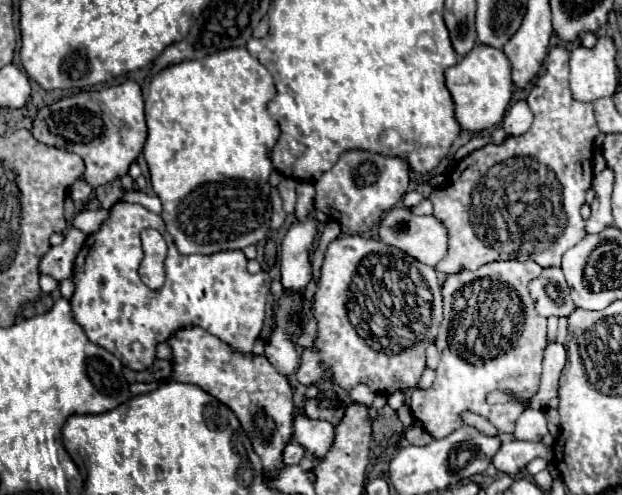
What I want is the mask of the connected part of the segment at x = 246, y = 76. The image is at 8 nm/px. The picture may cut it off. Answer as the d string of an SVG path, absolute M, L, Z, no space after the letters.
M246 48L220 50L204 56L204 60L184 60L152 76L146 96L148 140L144 158L148 162L152 188L164 206L162 220L180 254L242 250L266 238L272 214L268 184L272 162L267 145L275 145L280 136L278 122L266 110L274 94L276 88L270 72L250 56Z

